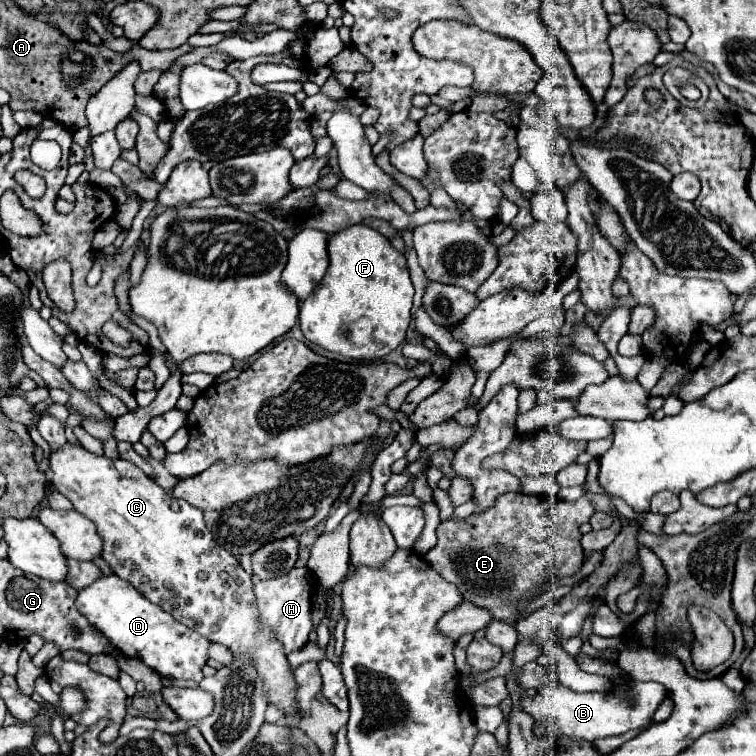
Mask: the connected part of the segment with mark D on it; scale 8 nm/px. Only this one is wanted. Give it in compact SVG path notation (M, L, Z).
M102 574L90 586L82 588L76 598L78 610L98 628L116 648L130 658L140 658L158 674L170 674L180 680L202 682L202 666L208 660L208 638L176 622L160 606L148 602L130 582L116 574Z

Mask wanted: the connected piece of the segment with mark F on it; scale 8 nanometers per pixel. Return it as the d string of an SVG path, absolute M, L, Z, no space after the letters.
M354 224L340 232L334 232L328 238L328 256L330 266L322 282L316 286L314 294L310 294L300 304L300 328L306 340L342 354L346 358L354 360L374 360L382 358L394 348L398 348L406 336L406 330L410 326L410 308L412 308L412 296L414 286L410 280L410 272L406 266L406 258L402 252L398 252L388 238L384 238L378 230Z

